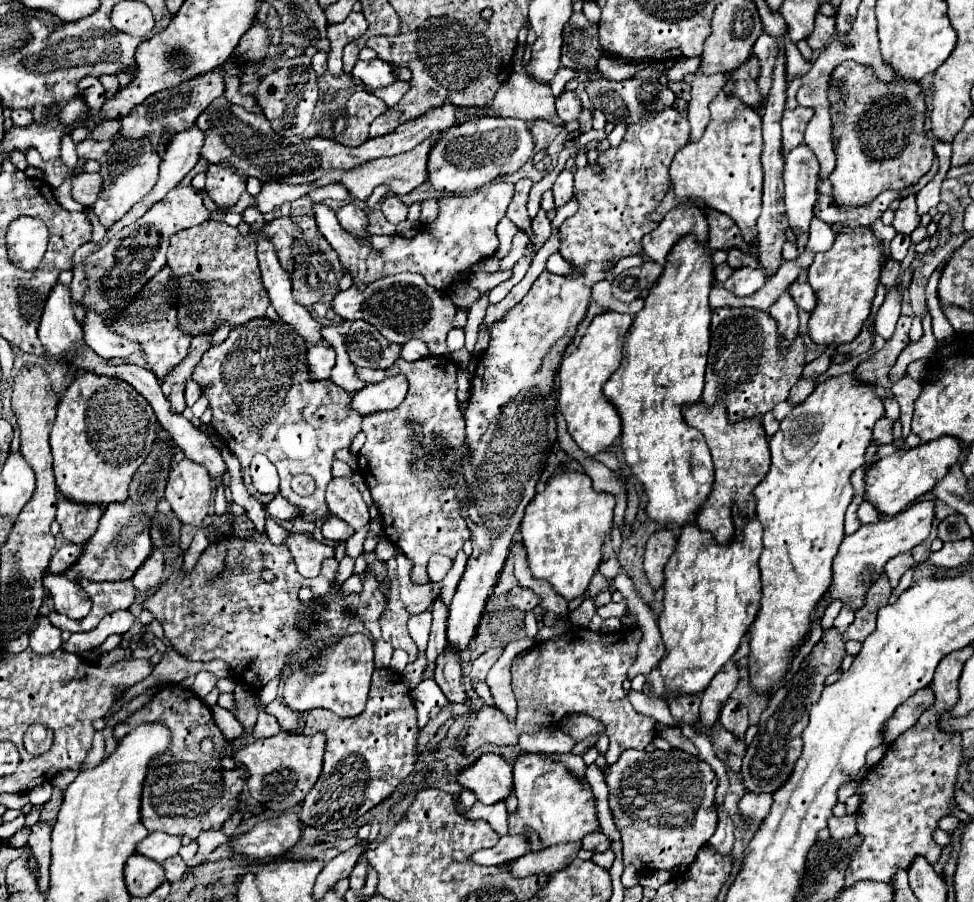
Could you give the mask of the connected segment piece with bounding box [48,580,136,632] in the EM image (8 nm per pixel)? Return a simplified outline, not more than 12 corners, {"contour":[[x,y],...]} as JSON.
{"contour":[[78,580],[92,598],[82,620],[56,610],[50,622],[60,630],[90,632],[116,610],[136,600],[130,582]]}

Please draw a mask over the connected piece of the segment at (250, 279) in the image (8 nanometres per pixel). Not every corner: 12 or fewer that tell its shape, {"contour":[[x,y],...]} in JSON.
{"contour":[[208,220],[170,238],[180,328],[266,314],[254,234]]}

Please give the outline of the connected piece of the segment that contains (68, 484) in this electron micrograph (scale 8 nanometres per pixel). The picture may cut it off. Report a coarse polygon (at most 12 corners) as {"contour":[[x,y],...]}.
{"contour":[[82,372],[50,432],[56,490],[128,496],[156,440],[130,384]]}

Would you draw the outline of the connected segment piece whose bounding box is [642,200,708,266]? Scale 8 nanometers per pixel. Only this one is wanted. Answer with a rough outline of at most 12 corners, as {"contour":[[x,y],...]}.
{"contour":[[692,200],[644,236],[642,252],[664,266],[686,234],[708,238],[706,212]]}

